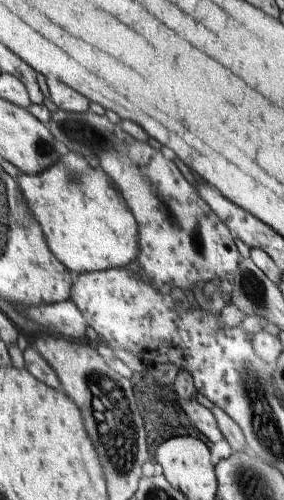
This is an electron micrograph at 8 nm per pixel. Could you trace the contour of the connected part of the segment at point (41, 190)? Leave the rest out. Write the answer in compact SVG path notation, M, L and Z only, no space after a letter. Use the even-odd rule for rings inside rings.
M68 149L61 153L61 158L51 168L39 174L23 174L17 178L21 194L33 212L33 218L44 231L48 240L49 250L69 270L79 273L89 273L126 267L137 256L137 222L127 208L123 196L113 188L109 174L103 168L89 166L89 157L79 151Z

